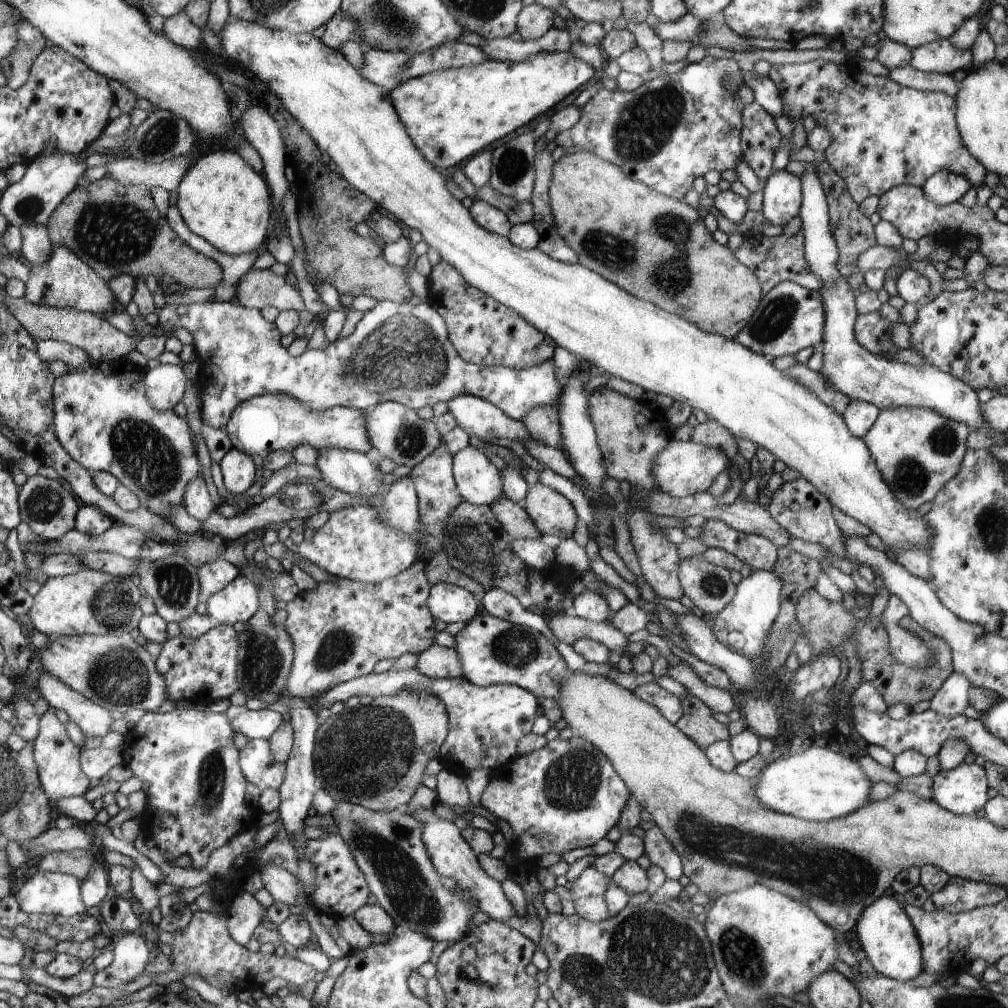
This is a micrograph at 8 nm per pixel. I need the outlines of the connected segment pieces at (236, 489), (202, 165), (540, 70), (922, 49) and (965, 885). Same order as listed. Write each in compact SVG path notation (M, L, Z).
M233 448L222 458L220 464L224 486L233 495L242 495L250 488L256 476L256 466L248 453Z
M218 150L198 158L173 193L174 205L193 234L212 244L216 250L242 256L258 252L256 248L268 228L272 202L267 180L256 174L234 150Z
M554 52L552 54L538 54L538 56L534 56L534 58L528 58L526 62L496 61L490 59L486 60L486 62L482 62L482 64L478 64L478 66L435 71L425 76L409 79L408 81L398 84L396 88L390 91L390 96L396 113L399 114L400 120L407 128L407 133L410 134L411 140L418 146L420 153L422 153L432 165L435 165L436 168L445 170L456 166L456 164L462 162L462 160L468 160L472 154L481 152L486 146L490 146L490 144L494 144L496 140L500 140L500 138L512 134L514 130L526 128L526 126L528 126L530 122L534 122L538 116L542 116L544 112L552 110L558 102L562 102L568 94L572 94L574 90L578 90L580 86L584 86L592 76L594 76L594 66L592 66L592 64L588 64L588 62L576 58L572 52Z
M946 39L912 48L909 65L920 72L953 75L958 70L968 70L970 62L970 48L960 50Z
M951 877L946 886L931 895L936 909L950 913L964 913L974 908L994 905L1002 896L994 896L998 886Z

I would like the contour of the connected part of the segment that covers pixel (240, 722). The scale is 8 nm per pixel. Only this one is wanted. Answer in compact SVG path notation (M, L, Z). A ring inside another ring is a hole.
M231 705L225 712L230 720L234 732L244 734L250 740L260 739L269 741L270 736L278 728L284 726L284 714L274 712L268 708L263 710L249 710L245 706Z

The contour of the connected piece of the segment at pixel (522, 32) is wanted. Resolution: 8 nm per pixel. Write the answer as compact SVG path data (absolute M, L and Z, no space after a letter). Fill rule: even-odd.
M537 3L526 6L518 18L517 35L521 40L534 40L551 31L554 11Z

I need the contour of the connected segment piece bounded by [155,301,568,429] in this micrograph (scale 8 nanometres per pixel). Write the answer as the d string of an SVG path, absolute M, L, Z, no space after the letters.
M209 301L186 306L166 303L155 312L160 317L160 329L184 327L194 337L195 357L200 363L200 372L194 383L199 388L202 400L200 415L202 422L212 428L225 429L232 412L244 400L276 392L288 394L316 410L332 406L369 410L376 404L391 401L417 411L426 406L433 407L437 402L448 403L460 394L470 394L494 404L512 420L521 421L532 408L538 406L551 406L558 410L558 400L560 396L564 396L564 386L568 382L567 378L556 379L553 360L526 366L526 369L480 366L464 361L448 338L444 318L428 302L414 306L408 302L378 301L372 310L363 314L350 336L337 339L327 348L306 349L297 358L290 356L282 346L283 334L279 332L278 326L265 320L256 308L231 302Z

